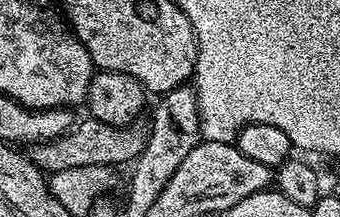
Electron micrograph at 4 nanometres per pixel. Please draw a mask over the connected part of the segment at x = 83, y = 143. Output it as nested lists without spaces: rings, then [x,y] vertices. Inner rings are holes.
[[[85,117],[84,120],[77,122],[71,126],[63,135],[55,139],[48,139],[44,142],[35,142],[30,147],[30,157],[34,161],[34,165],[38,165],[41,171],[51,173],[61,171],[62,169],[78,169],[81,165],[98,165],[99,167],[115,168],[116,163],[125,163],[131,165],[136,162],[136,158],[142,153],[144,148],[144,140],[146,138],[145,128],[140,125],[130,127],[115,127],[114,125],[106,125],[102,121],[91,117]]]

